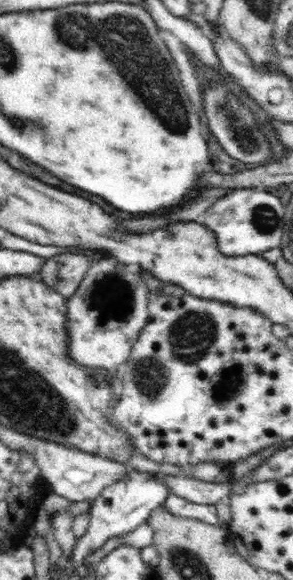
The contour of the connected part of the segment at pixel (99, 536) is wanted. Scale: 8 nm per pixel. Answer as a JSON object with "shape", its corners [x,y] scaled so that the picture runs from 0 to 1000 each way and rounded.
{"shape":[[[444,810],[423,828],[362,840],[328,860],[311,864],[307,907],[294,919],[259,931],[253,947],[235,957],[242,971],[280,972],[307,953],[341,947],[369,929],[444,919],[498,902],[519,881],[543,876],[577,853],[573,841],[526,824],[526,819]]]}

